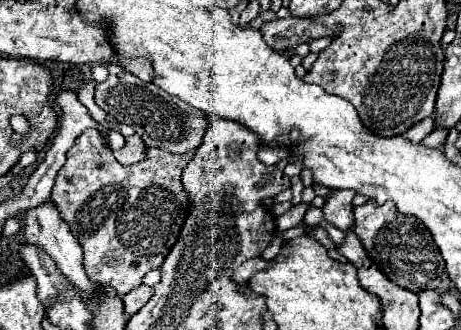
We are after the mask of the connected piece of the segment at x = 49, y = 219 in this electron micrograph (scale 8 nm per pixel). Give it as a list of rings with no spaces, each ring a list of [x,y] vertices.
[[[47,200],[45,204],[39,204],[37,208],[31,208],[27,210],[23,216],[21,216],[21,224],[23,224],[23,234],[27,238],[27,242],[39,246],[41,250],[45,250],[53,262],[57,264],[57,268],[63,272],[63,276],[79,290],[83,292],[85,298],[89,298],[93,292],[95,292],[95,284],[89,280],[89,276],[85,274],[83,270],[83,250],[81,250],[81,244],[79,240],[71,234],[69,230],[69,224],[63,222],[61,214],[57,212],[55,204],[51,200]]]

